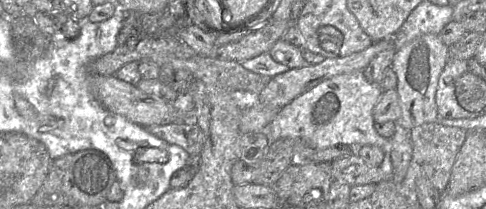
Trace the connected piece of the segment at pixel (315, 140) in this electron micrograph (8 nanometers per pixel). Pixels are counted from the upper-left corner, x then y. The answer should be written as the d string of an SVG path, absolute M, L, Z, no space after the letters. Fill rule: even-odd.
M351 72L329 78L307 92L299 95L282 109L279 110L266 129L271 141L290 139L293 143L295 162L311 161L311 156L316 152L333 146L360 147L371 145L385 151L391 151L390 139L380 136L374 129L372 111L379 101L383 91L380 86L368 82L363 72Z

